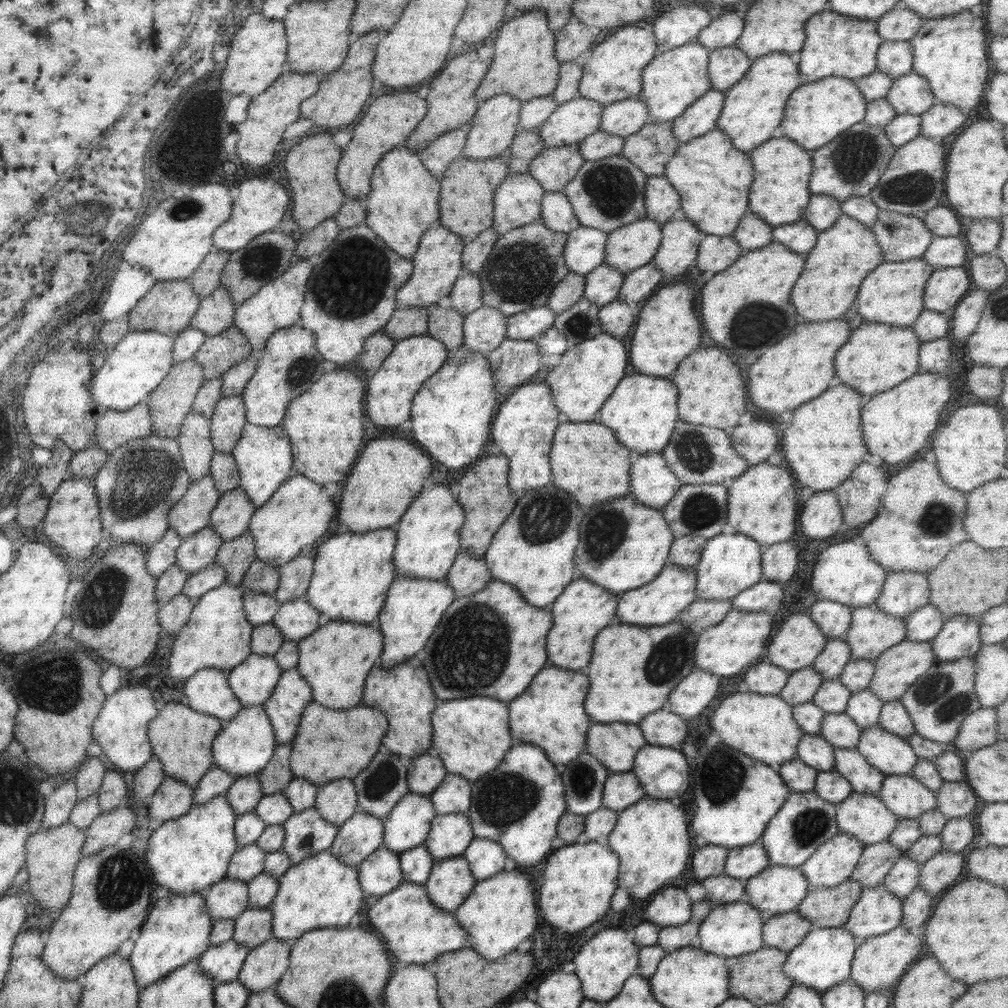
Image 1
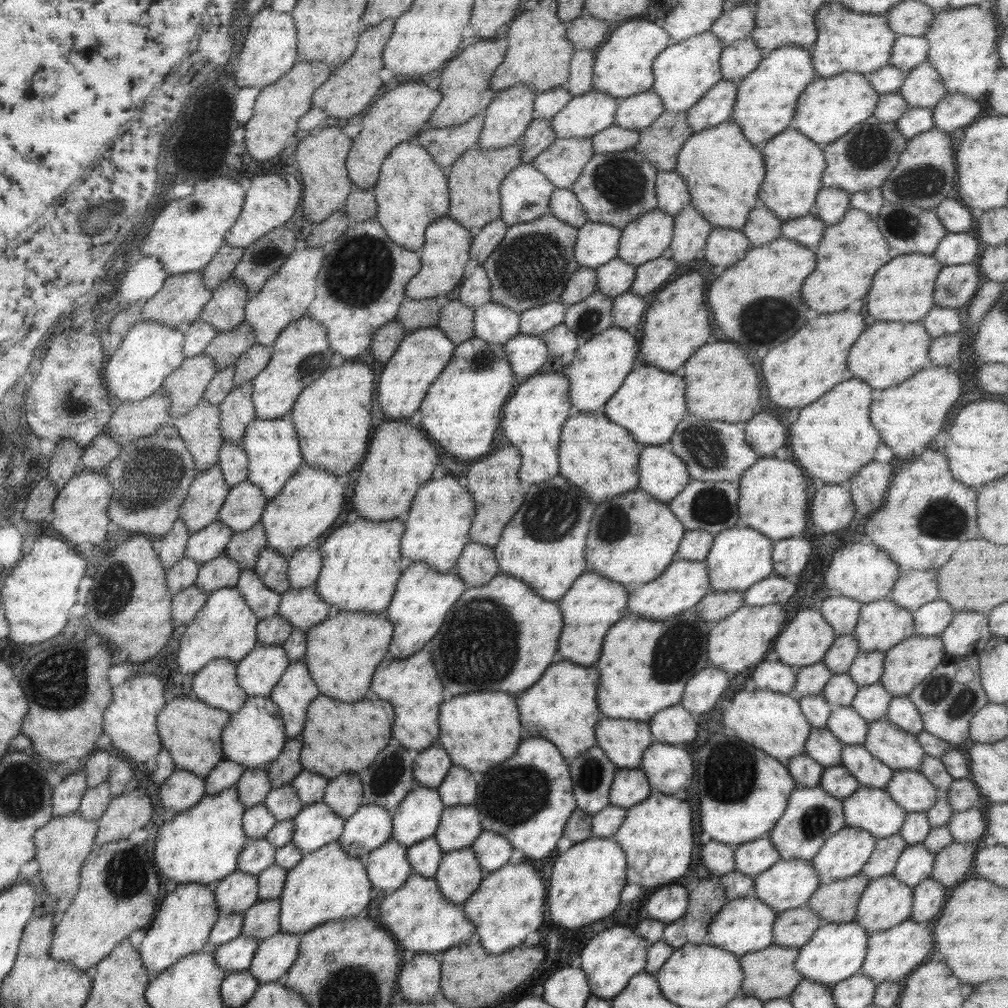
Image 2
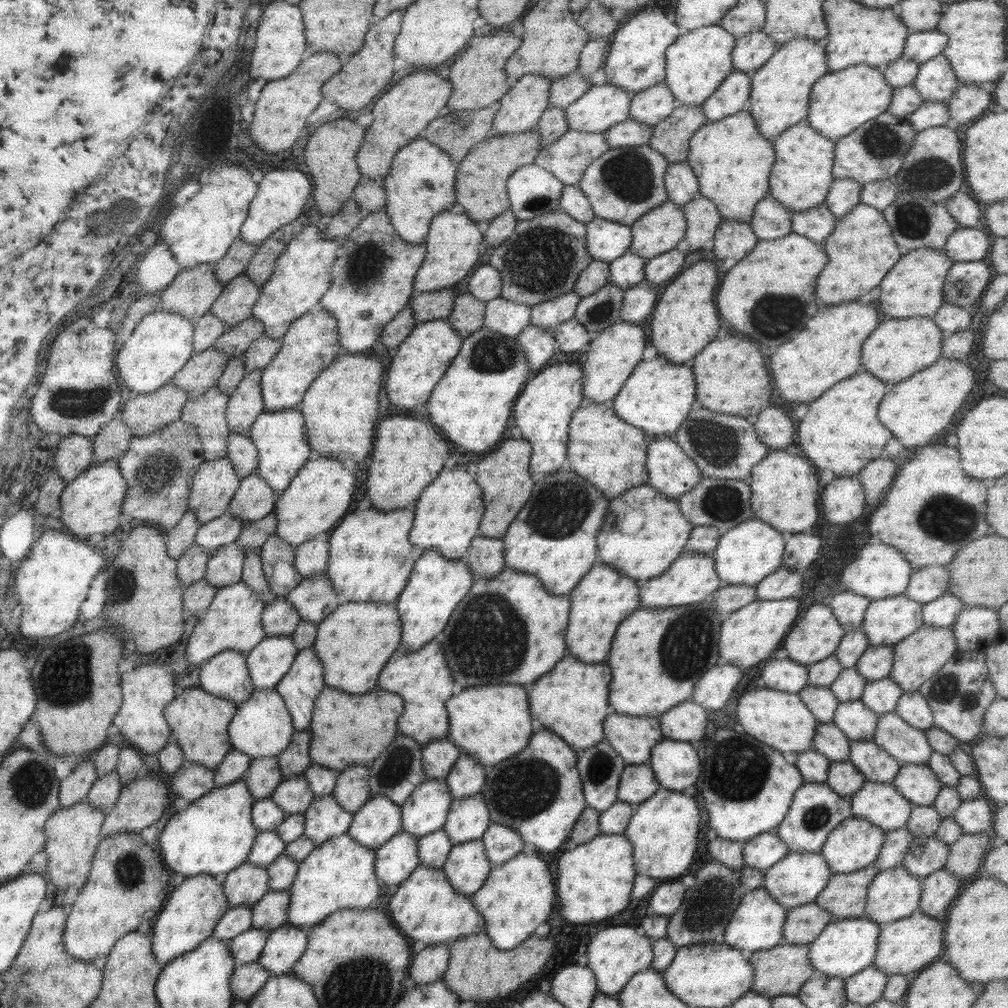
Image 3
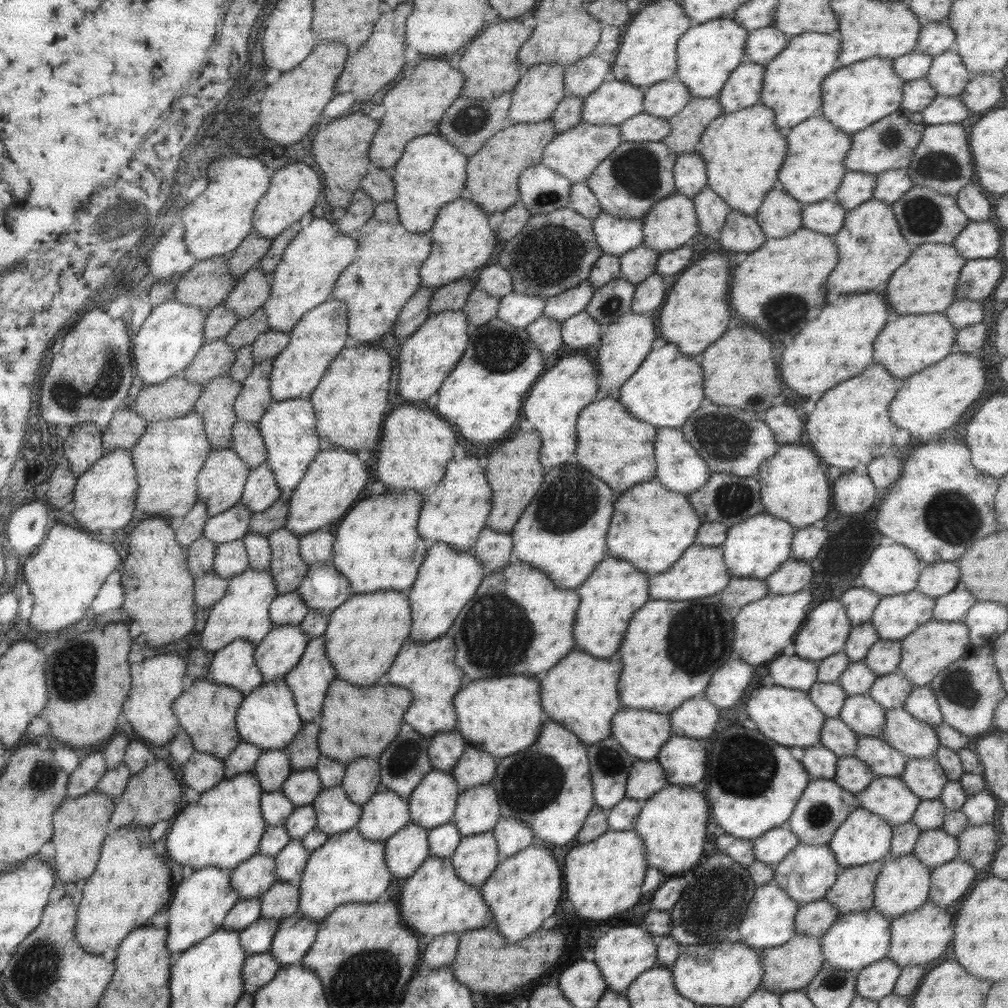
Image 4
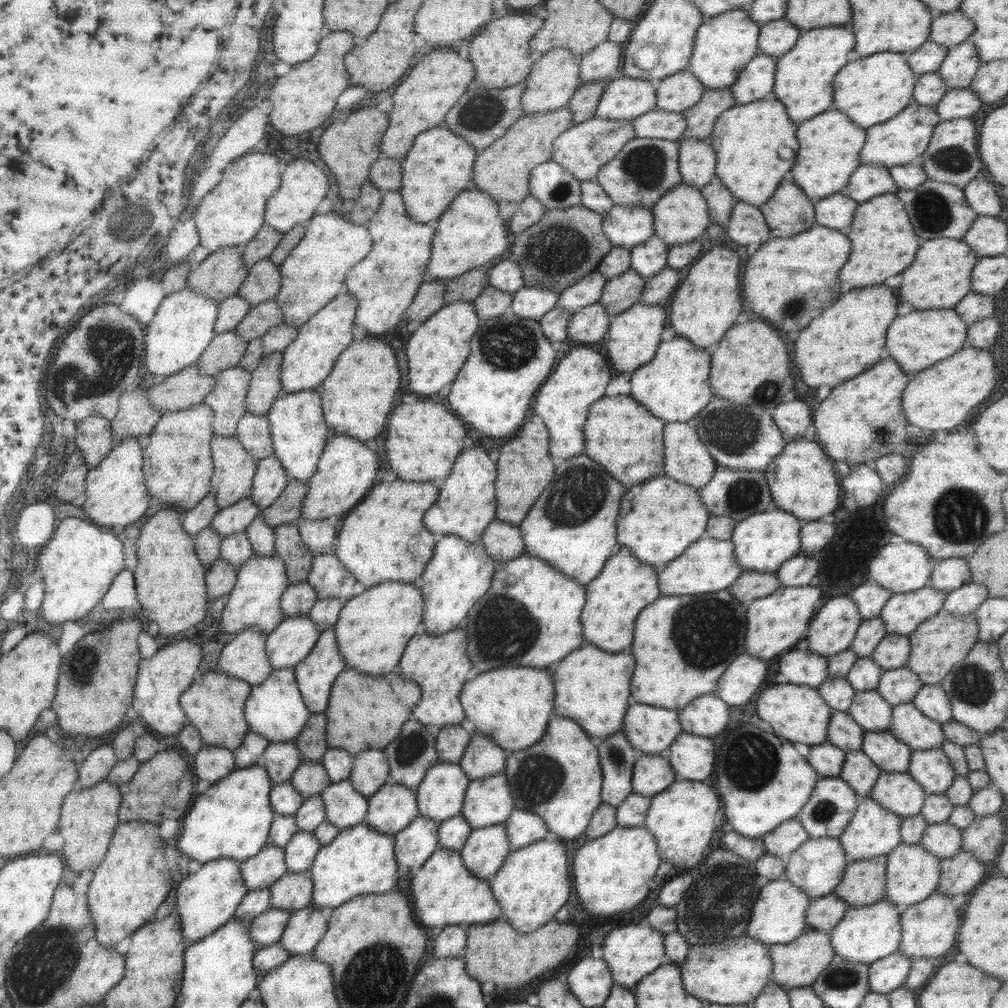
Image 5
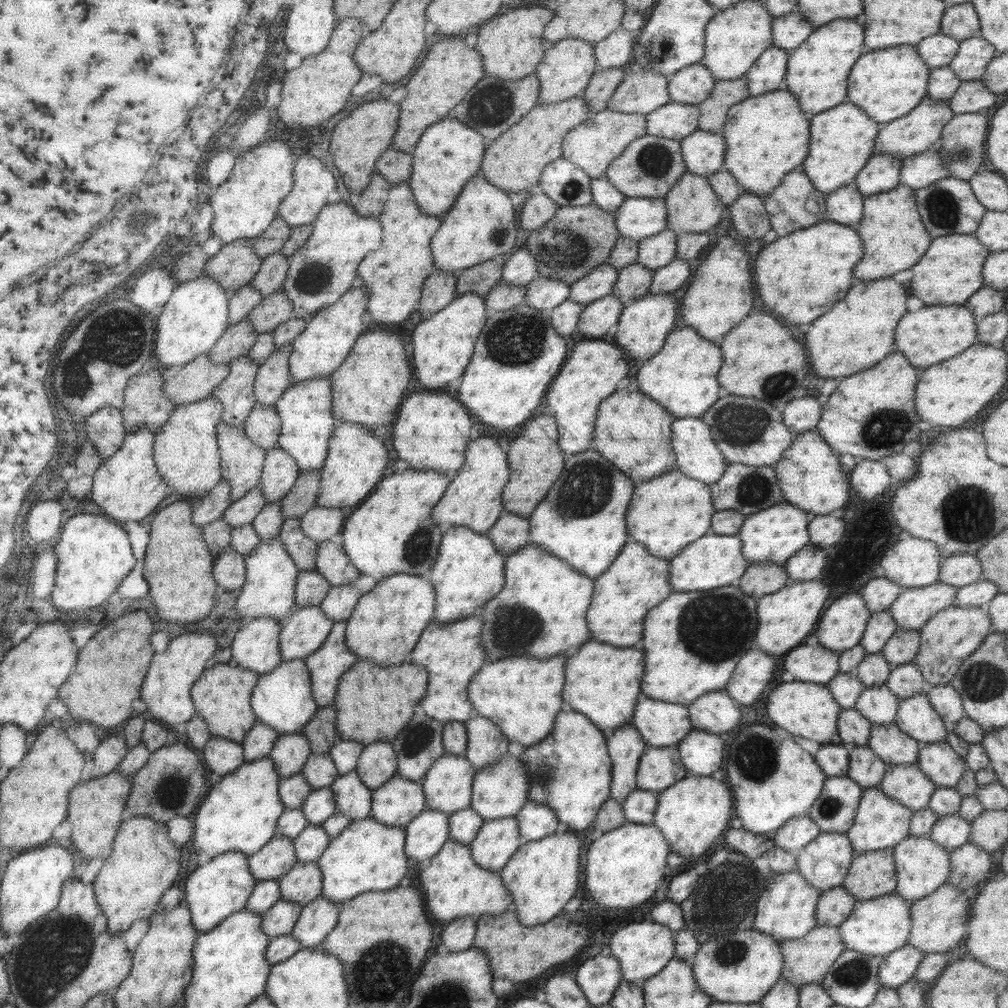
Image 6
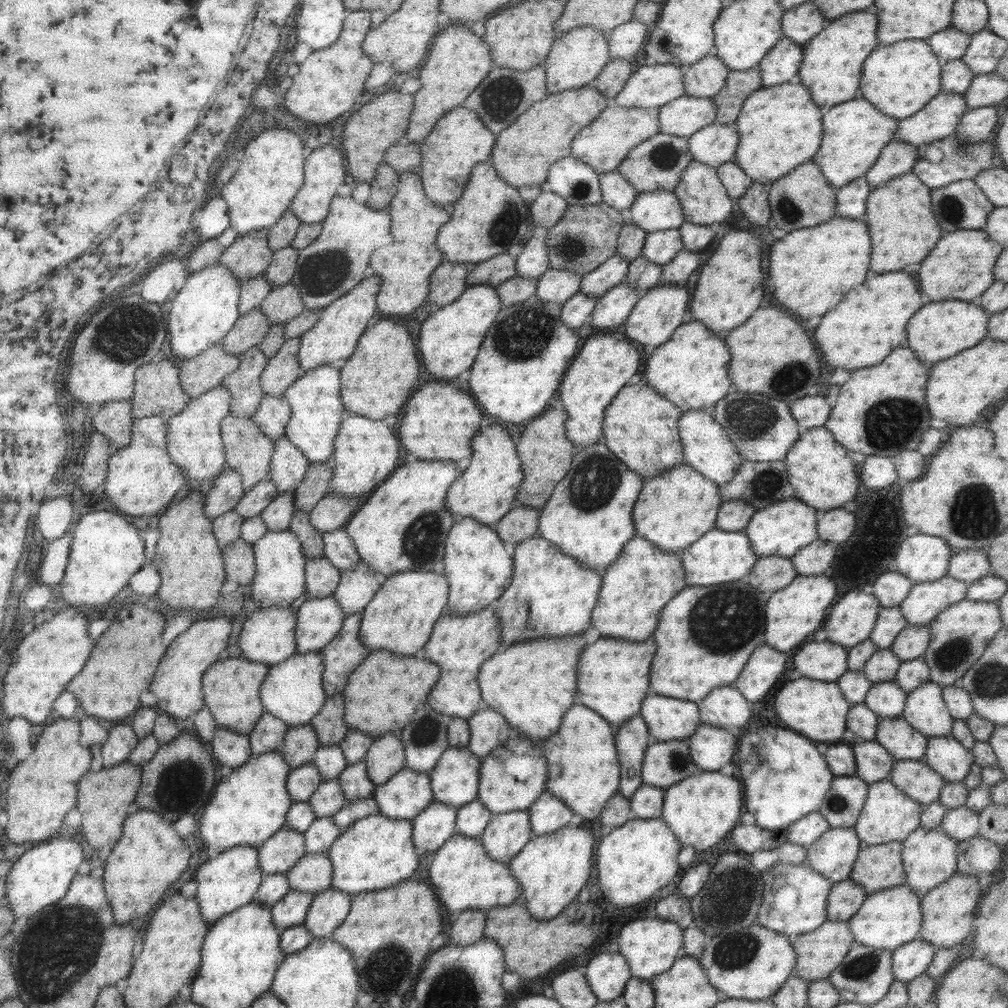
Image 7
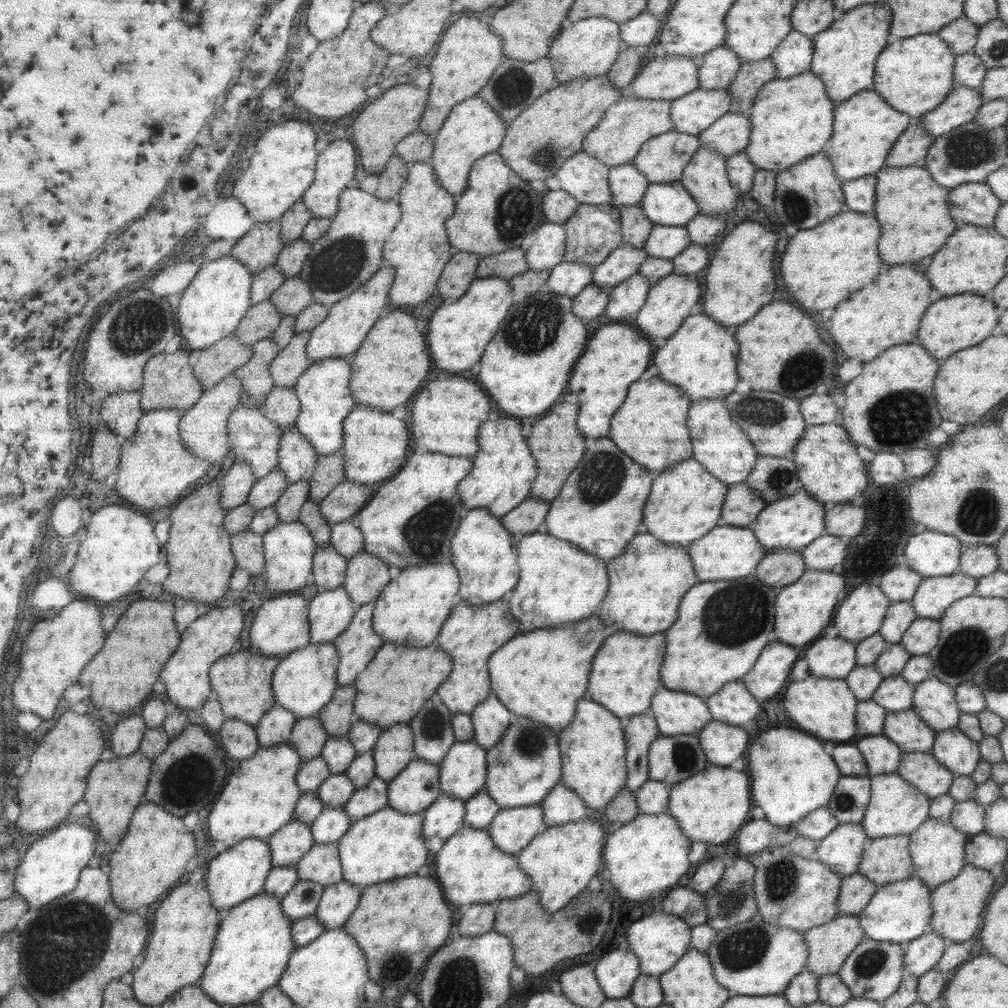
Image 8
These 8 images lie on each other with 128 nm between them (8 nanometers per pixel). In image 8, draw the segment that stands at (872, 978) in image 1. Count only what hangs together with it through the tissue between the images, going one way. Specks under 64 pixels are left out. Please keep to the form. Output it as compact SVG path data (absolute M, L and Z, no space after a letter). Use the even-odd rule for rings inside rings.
M971 864L963 865L951 880L942 882L931 890L931 917L928 931L947 942L972 943L984 916L985 900L991 892L991 886L993 886L993 876L989 870L975 868Z

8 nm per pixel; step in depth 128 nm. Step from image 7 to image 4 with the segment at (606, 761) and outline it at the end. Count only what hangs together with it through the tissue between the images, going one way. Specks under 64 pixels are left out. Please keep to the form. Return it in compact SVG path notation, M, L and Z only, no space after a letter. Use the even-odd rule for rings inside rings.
M545 720L534 743L496 759L496 764L495 774L488 784L497 794L501 818L525 822L533 838L541 838L544 846L563 846L573 840L594 805L587 745L581 744L563 726Z

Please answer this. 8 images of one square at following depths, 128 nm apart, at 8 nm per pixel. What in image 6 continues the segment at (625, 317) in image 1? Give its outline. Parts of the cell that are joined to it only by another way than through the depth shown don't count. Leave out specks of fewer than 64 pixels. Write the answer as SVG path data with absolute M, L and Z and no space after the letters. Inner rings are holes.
M674 258L651 275L647 294L671 294L689 278L689 264Z

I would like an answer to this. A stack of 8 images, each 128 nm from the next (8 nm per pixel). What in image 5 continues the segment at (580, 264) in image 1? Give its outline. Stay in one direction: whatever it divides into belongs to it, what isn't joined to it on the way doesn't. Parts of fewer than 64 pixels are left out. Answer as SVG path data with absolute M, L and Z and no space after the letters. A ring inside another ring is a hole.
M613 205L601 219L601 231L612 247L630 250L652 235L652 223L651 207Z

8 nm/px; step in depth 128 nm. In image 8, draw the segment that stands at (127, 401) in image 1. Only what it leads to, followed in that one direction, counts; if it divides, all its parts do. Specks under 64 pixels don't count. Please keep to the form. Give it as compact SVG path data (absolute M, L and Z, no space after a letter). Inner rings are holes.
M223 256L206 261L183 289L175 312L176 326L179 336L183 338L183 346L189 351L203 350L210 344L232 334L237 323L251 306L249 287L253 272L235 262L231 256Z

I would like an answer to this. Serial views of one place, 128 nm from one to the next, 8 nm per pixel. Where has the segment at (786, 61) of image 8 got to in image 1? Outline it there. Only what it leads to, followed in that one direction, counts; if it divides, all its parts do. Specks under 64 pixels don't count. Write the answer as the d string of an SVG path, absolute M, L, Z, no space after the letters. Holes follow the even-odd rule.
M710 89L671 121L671 136L679 142L679 145L697 136L703 136L715 128L715 121L723 105L723 95L724 92Z

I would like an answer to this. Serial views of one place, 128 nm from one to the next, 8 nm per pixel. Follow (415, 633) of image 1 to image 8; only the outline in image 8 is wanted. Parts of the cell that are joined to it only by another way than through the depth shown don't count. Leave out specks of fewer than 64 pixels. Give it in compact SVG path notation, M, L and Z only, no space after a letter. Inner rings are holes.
M483 508L467 510L451 539L450 564L459 576L457 596L467 606L481 606L500 600L510 592L519 578L516 564L517 541L503 528L501 517L491 516Z

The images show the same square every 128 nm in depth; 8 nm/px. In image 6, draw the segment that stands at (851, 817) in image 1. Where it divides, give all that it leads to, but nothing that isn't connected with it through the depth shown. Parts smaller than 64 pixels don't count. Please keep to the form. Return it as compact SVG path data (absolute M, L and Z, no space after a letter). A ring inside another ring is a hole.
M914 764L887 766L877 787L885 796L897 800L911 811L925 809L931 793L936 789L933 782Z

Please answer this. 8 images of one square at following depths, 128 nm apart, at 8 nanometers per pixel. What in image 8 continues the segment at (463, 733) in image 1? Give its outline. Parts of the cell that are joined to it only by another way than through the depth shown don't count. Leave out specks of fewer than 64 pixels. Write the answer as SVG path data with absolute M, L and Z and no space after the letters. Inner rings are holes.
M591 612L587 618L577 620L573 624L557 626L557 628L539 628L515 634L503 646L500 646L487 659L487 678L489 678L489 696L496 700L511 714L519 718L527 718L533 724L541 724L549 730L562 729L569 724L575 712L577 702L587 689L587 677L591 669L591 659L607 637L605 626L597 618L597 612Z

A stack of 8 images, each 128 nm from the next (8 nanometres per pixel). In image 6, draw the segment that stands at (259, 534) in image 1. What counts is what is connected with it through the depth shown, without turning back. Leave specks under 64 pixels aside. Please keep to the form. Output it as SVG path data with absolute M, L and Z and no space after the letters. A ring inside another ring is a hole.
M338 422L327 442L327 451L319 472L319 489L315 507L347 508L358 506L372 492L376 484L388 472L387 450L382 441L377 441L371 431L353 425L353 422Z

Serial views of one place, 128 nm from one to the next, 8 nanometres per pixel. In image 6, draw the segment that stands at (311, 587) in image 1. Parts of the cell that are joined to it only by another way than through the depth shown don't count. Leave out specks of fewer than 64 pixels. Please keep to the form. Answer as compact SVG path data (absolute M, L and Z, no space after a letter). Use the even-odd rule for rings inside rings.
M432 471L387 472L345 520L337 540L348 562L363 576L380 581L393 574L426 578L436 560L443 528L431 522L431 509L450 479Z

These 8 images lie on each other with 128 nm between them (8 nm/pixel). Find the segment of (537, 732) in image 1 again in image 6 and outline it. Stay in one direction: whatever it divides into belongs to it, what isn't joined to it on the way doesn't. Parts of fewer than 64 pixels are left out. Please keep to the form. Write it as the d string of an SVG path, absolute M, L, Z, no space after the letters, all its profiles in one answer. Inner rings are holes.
M586 640L577 651L565 659L561 711L583 714L607 737L612 731L628 724L633 715L636 698L641 693L639 683L644 662L643 652L637 645L623 648Z

